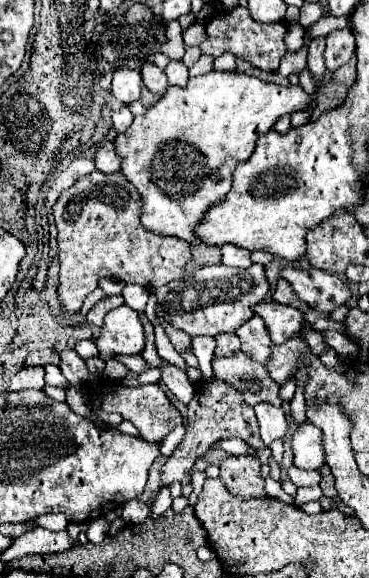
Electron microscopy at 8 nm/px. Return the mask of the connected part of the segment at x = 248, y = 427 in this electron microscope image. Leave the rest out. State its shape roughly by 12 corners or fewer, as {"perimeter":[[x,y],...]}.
{"perimeter":[[200,380],[188,432],[162,484],[190,468],[220,438],[264,448],[252,406],[226,380]]}

